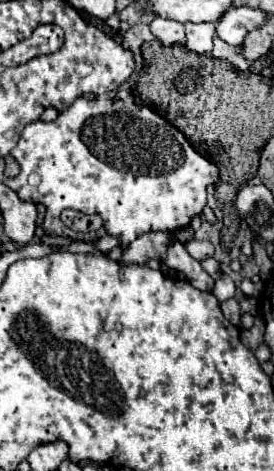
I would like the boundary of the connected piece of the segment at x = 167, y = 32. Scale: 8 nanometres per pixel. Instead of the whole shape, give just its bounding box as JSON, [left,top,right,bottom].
[150,16,184,46]

